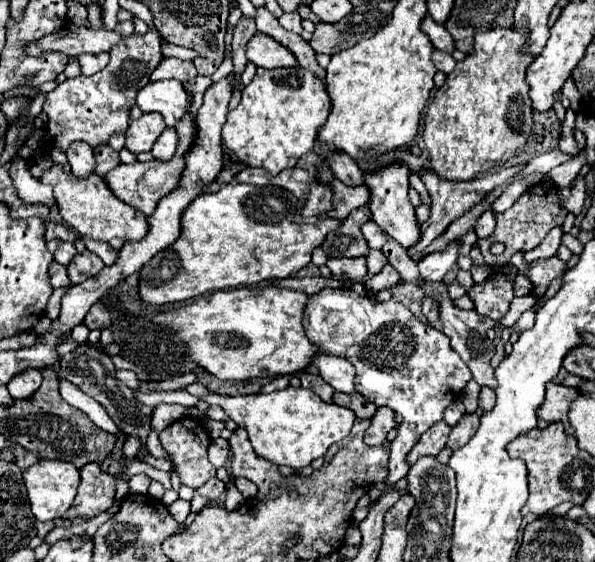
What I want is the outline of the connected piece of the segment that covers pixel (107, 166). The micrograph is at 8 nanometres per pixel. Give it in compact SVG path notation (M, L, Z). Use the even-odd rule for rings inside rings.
M103 143L103 147L95 147L93 153L95 153L95 173L99 177L105 177L111 169L115 169L121 163L119 153L113 151L107 143Z

